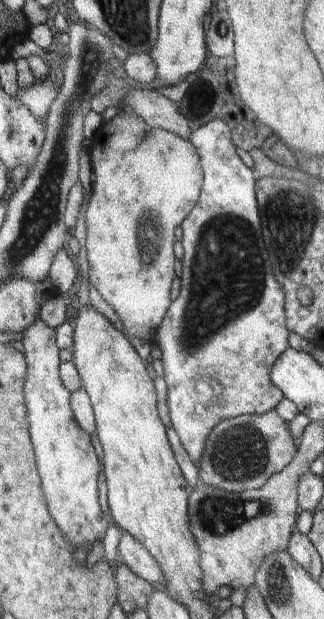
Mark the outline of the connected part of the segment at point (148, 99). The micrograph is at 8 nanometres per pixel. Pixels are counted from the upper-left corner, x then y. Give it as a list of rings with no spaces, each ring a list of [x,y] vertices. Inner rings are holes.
[[[133,88],[123,99],[121,105],[129,105],[138,117],[141,117],[151,127],[166,129],[190,140],[191,128],[187,119],[179,113],[177,103],[165,96],[158,94],[156,90]]]

